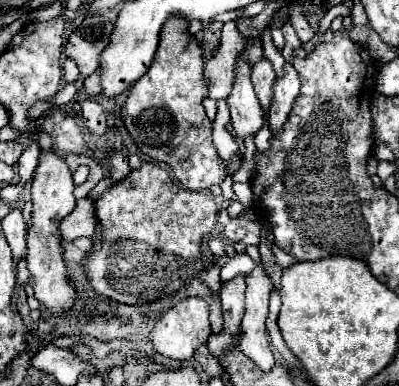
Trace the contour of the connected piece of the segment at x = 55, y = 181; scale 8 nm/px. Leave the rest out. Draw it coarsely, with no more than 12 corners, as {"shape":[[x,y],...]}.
{"shape":[[40,135],[28,269],[50,313],[74,305],[58,223],[72,213],[66,159]]}

